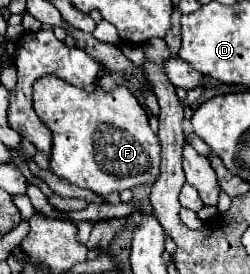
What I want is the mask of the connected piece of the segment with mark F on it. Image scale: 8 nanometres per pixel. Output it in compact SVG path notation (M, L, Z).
M43 77L33 85L33 107L39 119L53 133L53 147L49 169L67 179L73 185L81 185L95 195L109 195L113 191L133 189L137 185L153 185L161 173L161 145L157 133L149 125L149 115L127 87L117 87L113 93L103 93L97 87L93 93L85 93L57 77Z

